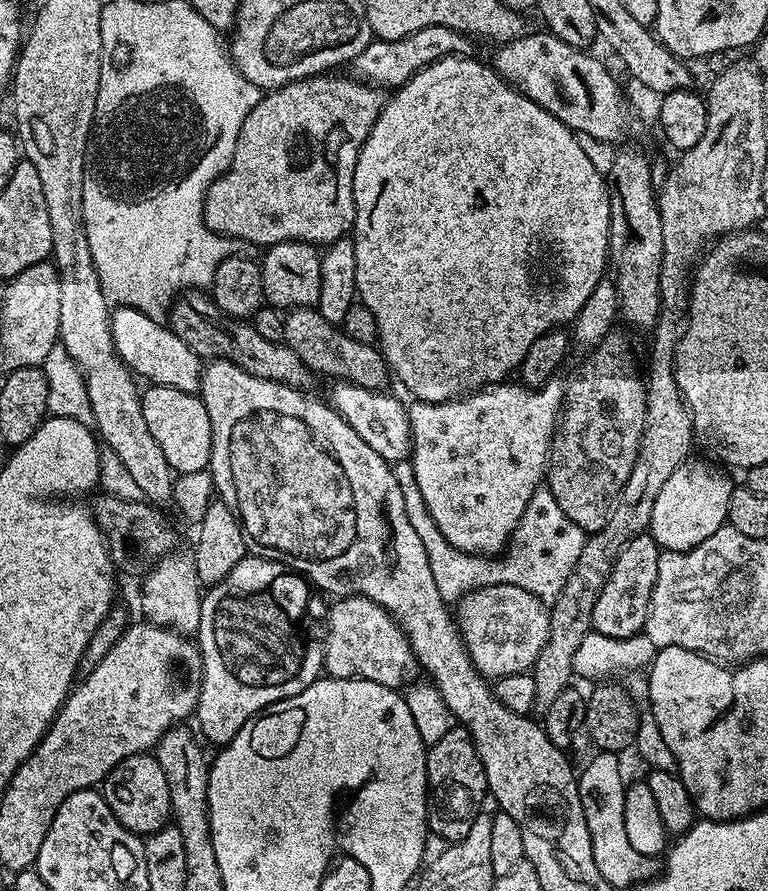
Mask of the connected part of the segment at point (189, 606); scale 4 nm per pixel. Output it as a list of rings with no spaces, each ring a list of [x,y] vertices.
[[[169,551],[157,562],[155,566],[143,577],[144,589],[140,592],[140,608],[144,611],[143,619],[149,624],[157,624],[159,628],[171,628],[182,636],[195,637],[200,631],[200,602],[202,599],[202,585],[196,576],[196,563],[192,552]]]

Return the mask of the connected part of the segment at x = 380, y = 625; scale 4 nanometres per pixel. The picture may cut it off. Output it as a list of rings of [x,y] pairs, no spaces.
[[[359,594],[345,596],[331,601],[332,609],[328,612],[328,640],[323,641],[324,667],[323,671],[334,680],[369,680],[378,682],[387,688],[403,689],[409,683],[412,671],[417,671],[418,661],[400,625],[392,619],[380,604],[375,604],[370,598]]]

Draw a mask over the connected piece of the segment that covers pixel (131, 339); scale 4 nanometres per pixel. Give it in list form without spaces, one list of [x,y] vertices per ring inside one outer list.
[[[117,307],[110,316],[113,346],[116,355],[137,377],[145,376],[152,384],[170,386],[193,394],[199,393],[202,375],[202,358],[174,334],[171,327],[160,325],[159,319],[139,312],[137,308]]]

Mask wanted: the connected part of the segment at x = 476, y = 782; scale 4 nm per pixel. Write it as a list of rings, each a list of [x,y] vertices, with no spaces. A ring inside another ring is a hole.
[[[454,726],[438,742],[427,749],[428,753],[428,791],[430,803],[428,806],[428,830],[433,837],[441,836],[444,842],[455,842],[466,838],[470,830],[473,818],[481,811],[480,803],[488,792],[488,779],[484,773],[484,764],[480,761],[480,755],[476,744],[472,741],[472,733],[467,727]]]

